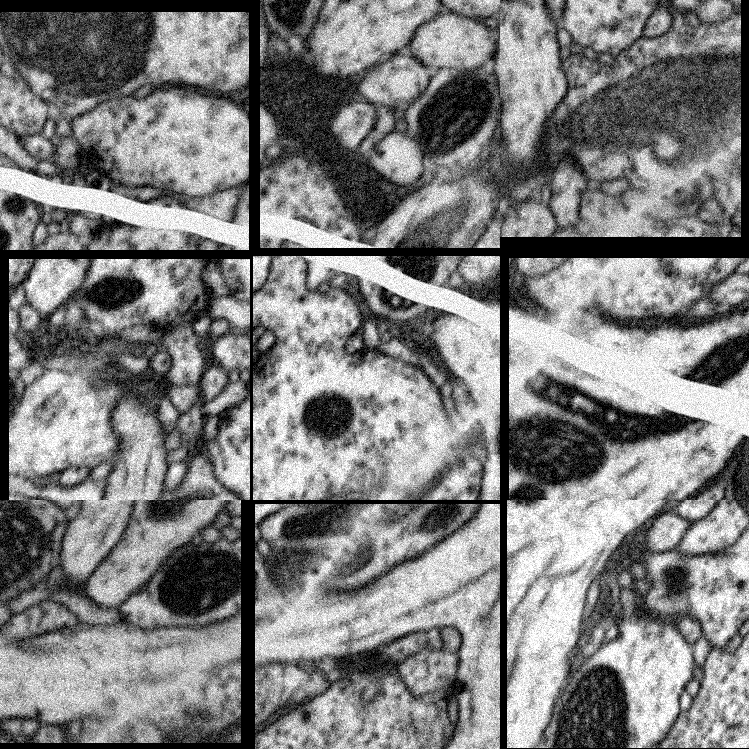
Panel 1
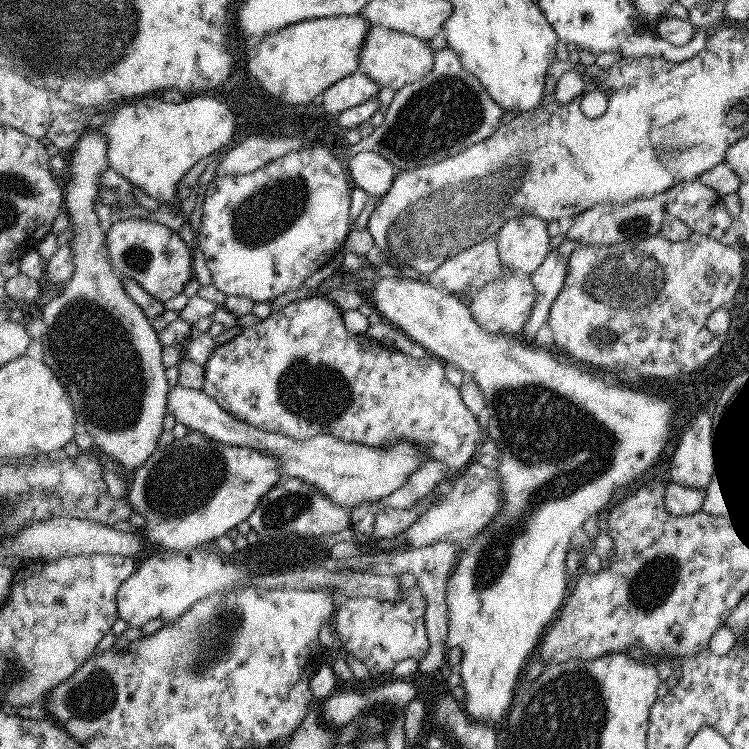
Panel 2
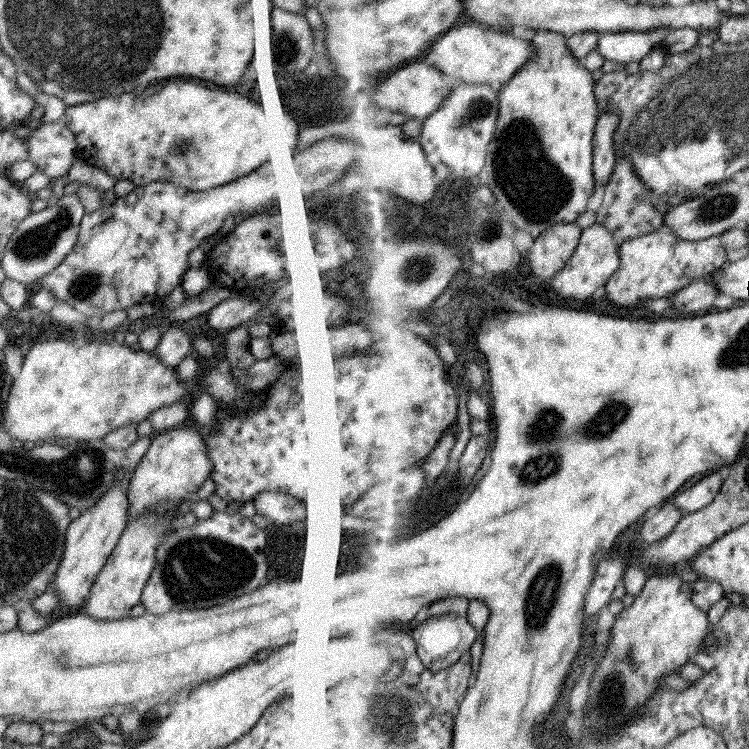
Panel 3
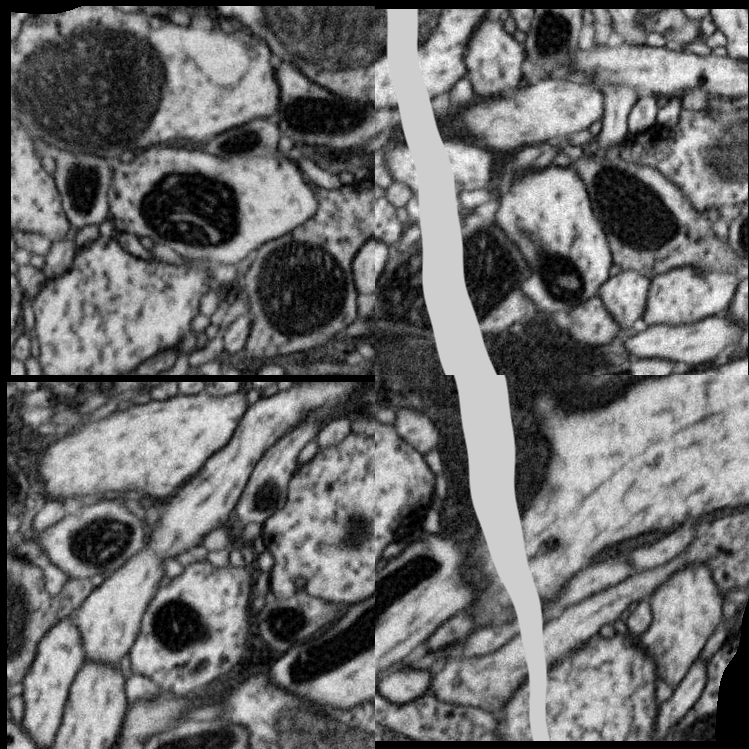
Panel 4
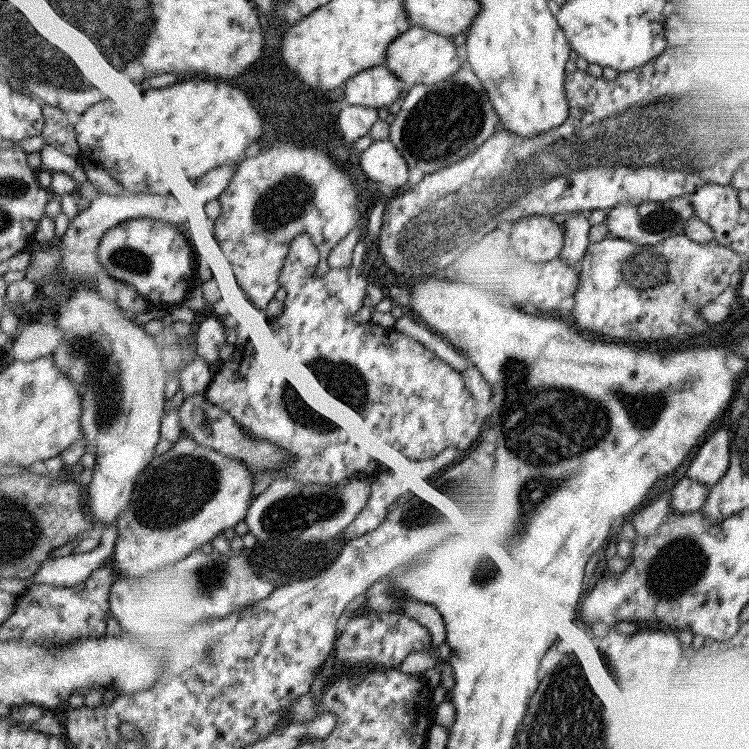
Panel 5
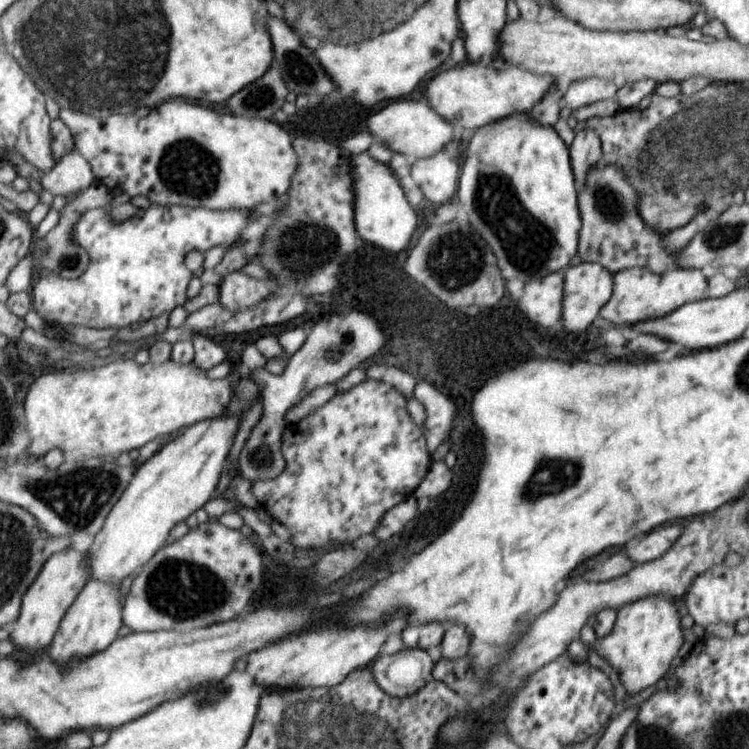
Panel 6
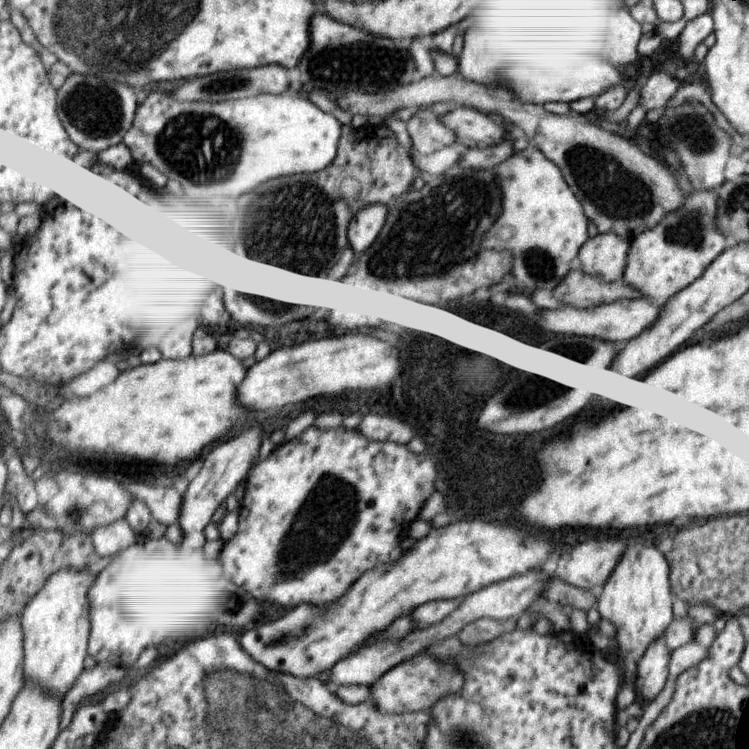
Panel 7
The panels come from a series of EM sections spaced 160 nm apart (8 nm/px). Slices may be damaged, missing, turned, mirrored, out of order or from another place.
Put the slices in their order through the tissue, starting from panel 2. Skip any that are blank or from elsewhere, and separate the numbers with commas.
2, 5, 1, 3, 6, 4, 7

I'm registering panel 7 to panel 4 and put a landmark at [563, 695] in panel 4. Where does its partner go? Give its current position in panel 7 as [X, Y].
[504, 701]

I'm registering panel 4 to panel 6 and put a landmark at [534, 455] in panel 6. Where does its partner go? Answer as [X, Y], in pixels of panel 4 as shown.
[567, 458]

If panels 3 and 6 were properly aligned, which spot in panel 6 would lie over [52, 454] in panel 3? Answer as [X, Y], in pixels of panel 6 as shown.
[44, 472]

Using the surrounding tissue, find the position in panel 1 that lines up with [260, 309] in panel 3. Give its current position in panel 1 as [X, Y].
[270, 322]

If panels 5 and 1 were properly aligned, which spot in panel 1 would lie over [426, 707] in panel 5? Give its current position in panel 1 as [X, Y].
[433, 723]

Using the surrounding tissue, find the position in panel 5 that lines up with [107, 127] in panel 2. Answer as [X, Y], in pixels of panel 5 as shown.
[100, 133]

